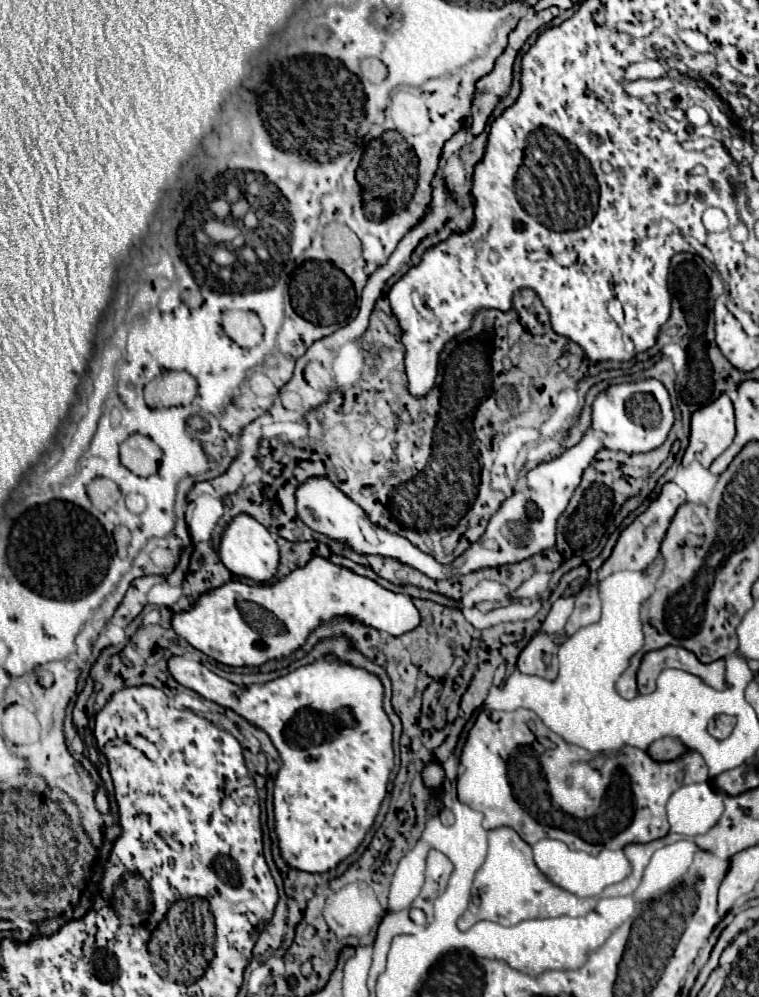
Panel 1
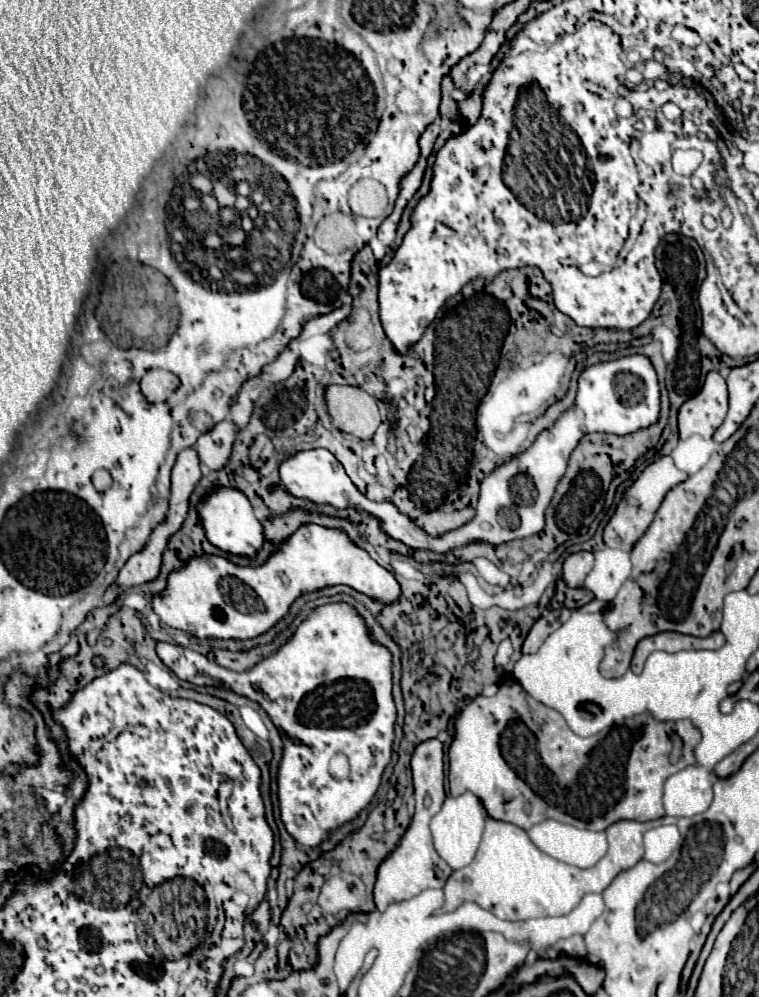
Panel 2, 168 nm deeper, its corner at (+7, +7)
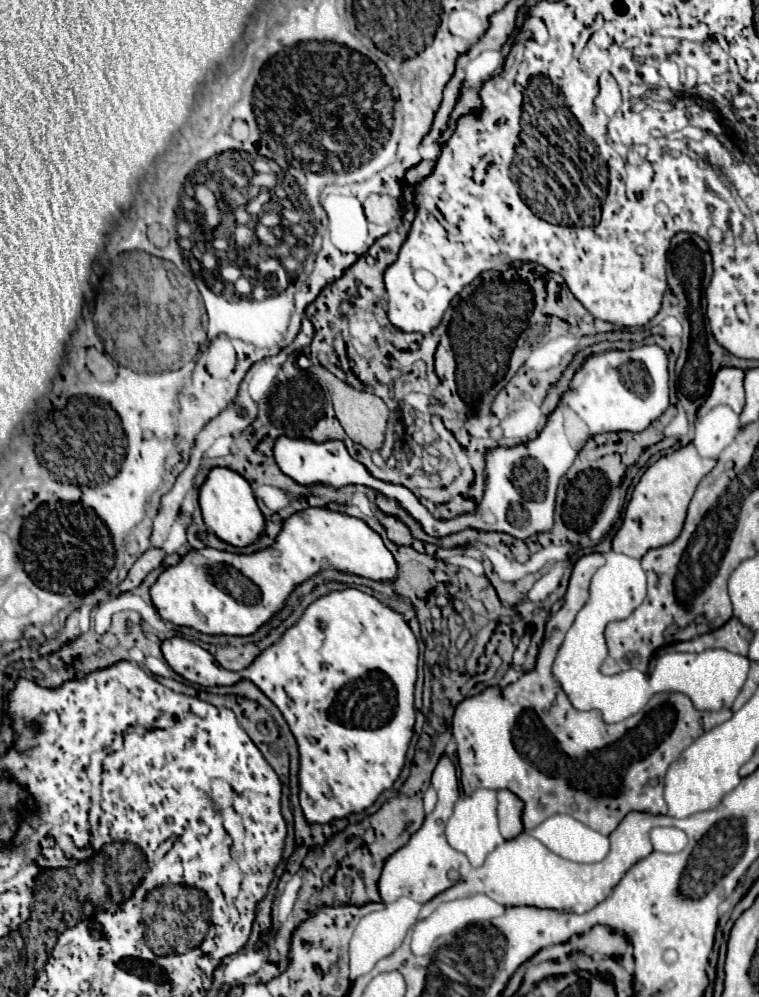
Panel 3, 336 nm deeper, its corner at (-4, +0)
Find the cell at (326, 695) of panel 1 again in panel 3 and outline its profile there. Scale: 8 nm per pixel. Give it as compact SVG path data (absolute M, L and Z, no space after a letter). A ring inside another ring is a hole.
M356 588L332 590L326 596L320 596L302 612L300 620L294 626L290 626L280 636L280 640L276 644L272 644L264 652L260 652L260 656L248 668L244 668L240 672L230 672L226 668L220 668L208 650L204 650L202 646L186 640L186 638L180 638L180 636L164 640L162 654L168 662L168 666L176 674L186 678L188 682L194 682L200 686L230 686L242 678L250 678L278 706L278 710L284 714L284 718L298 742L298 750L300 750L300 774L298 774L298 778L300 778L300 806L302 806L304 816L310 824L326 824L334 818L344 818L352 812L362 812L380 796L380 792L388 790L394 784L394 780L400 776L400 770L402 770L404 758L406 758L406 750L408 750L410 738L414 734L414 684L418 678L418 640L416 640L414 632L410 630L408 622L404 620L404 616L400 612L396 612L394 608L382 604L378 598L374 598L362 590L356 590Z

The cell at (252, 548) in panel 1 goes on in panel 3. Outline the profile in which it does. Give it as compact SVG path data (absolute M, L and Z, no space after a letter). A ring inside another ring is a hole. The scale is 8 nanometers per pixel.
M212 468L200 486L200 508L206 526L224 542L244 548L258 540L260 532L264 530L264 516L256 504L252 488L244 476L230 468Z

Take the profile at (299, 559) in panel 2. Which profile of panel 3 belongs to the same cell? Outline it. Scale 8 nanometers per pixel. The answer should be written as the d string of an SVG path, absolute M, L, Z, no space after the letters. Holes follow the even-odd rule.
M306 508L284 520L280 534L276 536L270 548L252 552L252 554L232 554L216 548L200 548L190 550L178 564L168 566L154 586L150 586L150 598L158 610L158 614L176 624L190 626L204 634L232 634L232 636L248 636L254 634L264 622L268 622L286 602L288 594L314 576L320 570L320 560L330 558L338 570L346 574L358 574L374 580L394 580L396 578L396 560L390 550L384 546L382 536L374 532L364 520L352 518L342 512L326 510L326 508Z

